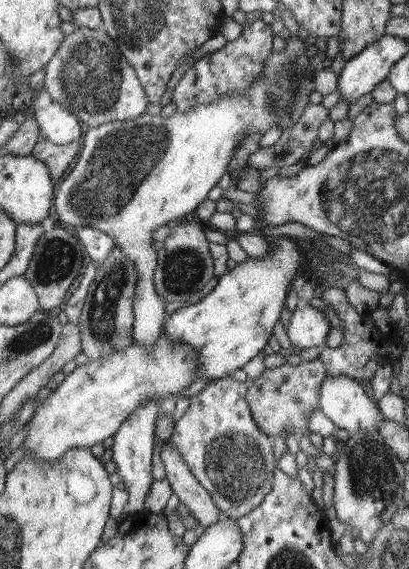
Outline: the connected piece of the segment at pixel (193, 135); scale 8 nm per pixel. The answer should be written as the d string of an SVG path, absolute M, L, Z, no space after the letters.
M303 34L293 35L289 38L285 52L272 52L266 59L263 67L263 76L258 78L252 85L251 88L247 91L248 95L230 95L230 97L222 97L222 99L216 100L216 103L208 103L208 105L194 105L190 107L188 111L176 111L173 115L170 115L168 118L161 117L160 114L151 116L149 113L145 113L136 117L134 119L128 119L124 122L111 122L104 123L99 127L94 127L86 131L84 135L84 147L81 147L80 157L78 157L78 164L74 167L73 171L68 173L68 177L60 183L58 191L56 191L56 197L53 197L53 204L56 207L56 213L58 214L58 224L68 224L72 228L80 229L80 227L92 227L92 229L98 229L102 231L104 235L108 235L110 239L115 243L115 246L118 249L122 250L133 263L133 266L136 268L136 271L139 273L139 280L136 284L135 291L135 304L133 307L134 310L134 321L133 321L133 330L132 337L133 341L141 346L146 346L147 351L153 346L153 343L156 339L159 338L160 332L164 329L165 323L165 303L157 293L154 287L154 270L156 269L156 258L158 251L154 250L153 233L160 225L172 225L176 220L188 216L194 215L196 208L200 203L205 201L208 192L212 187L216 187L219 184L220 178L228 172L228 164L232 160L232 155L235 154L236 148L242 144L242 139L245 139L244 136L252 134L252 132L260 132L264 134L267 130L270 130L272 126L278 125L282 128L293 127L298 119L302 116L304 109L310 104L309 96L314 90L314 78L315 72L311 66L311 57L306 54L307 47L304 46L305 36Z

